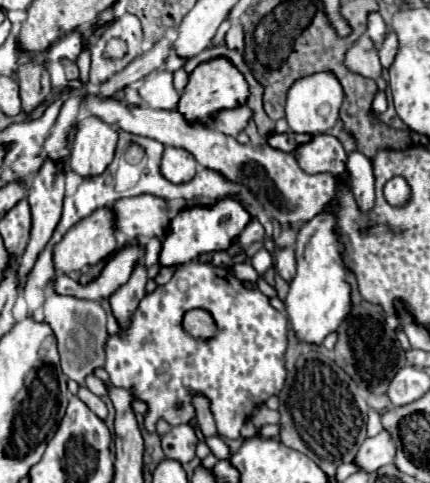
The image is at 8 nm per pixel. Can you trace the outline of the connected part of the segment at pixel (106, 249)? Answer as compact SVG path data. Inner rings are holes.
M99 208L97 212L93 212L91 216L79 220L65 236L63 240L55 246L53 250L53 262L55 262L55 270L69 274L75 270L81 270L85 266L97 264L99 260L107 258L109 254L113 254L117 250L117 242L115 242L115 230L113 230L113 214L111 208Z

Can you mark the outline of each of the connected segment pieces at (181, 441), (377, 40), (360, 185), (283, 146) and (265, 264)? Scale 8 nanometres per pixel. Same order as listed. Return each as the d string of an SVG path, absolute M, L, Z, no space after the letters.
M179 424L179 426L173 426L161 438L161 444L163 444L163 452L167 458L185 464L195 458L197 436L195 436L195 430L191 424Z
M377 12L369 14L367 34L369 34L369 38L373 40L373 44L379 48L379 46L381 46L381 42L383 42L383 38L385 38L385 34L387 34L387 26L385 26L383 18L381 18Z
M351 152L347 158L347 174L357 206L363 212L371 210L375 202L375 176L373 176L371 160L361 152Z
M285 132L285 134L273 134L269 138L269 144L277 150L283 150L283 152L295 152L297 146L301 144L307 144L309 142L309 136L307 134L295 134L295 132Z
M259 250L253 258L251 258L251 264L253 264L253 268L257 270L257 274L259 276L263 276L269 268L271 268L271 254L269 254L269 250Z

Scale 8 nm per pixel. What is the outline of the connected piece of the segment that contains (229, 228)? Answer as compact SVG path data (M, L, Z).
M233 198L219 200L213 206L183 208L175 218L171 218L165 230L163 248L159 252L159 266L183 266L199 254L227 250L231 246L231 240L239 236L239 232L247 226L249 220L249 212Z

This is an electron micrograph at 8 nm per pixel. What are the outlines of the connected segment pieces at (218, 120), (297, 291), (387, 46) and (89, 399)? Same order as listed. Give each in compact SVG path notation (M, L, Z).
M239 106L239 108L231 108L231 110L219 112L215 116L215 126L223 134L237 136L239 132L243 132L247 128L251 118L253 118L253 110L249 106Z
M319 214L311 222L307 222L297 234L297 274L289 284L285 312L289 328L295 332L295 338L307 346L321 346L323 340L337 330L341 320L351 310L351 288L345 282L341 242L333 230L335 218L331 214Z
M389 32L383 46L379 48L379 58L381 58L381 66L383 68L389 68L391 62L395 60L397 56L397 34L395 32Z
M81 386L79 388L79 392L77 392L77 396L87 404L87 408L97 416L97 418L107 418L107 406L103 404L103 400L99 398L99 396L95 396L91 390L87 390L85 386Z

